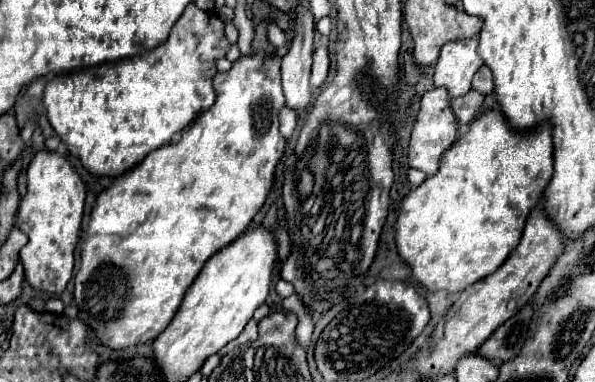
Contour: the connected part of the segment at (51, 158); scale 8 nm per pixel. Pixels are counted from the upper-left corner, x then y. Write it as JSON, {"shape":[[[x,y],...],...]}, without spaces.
{"shape":[[[51,151],[35,153],[27,167],[27,193],[19,203],[17,227],[29,237],[29,243],[21,249],[25,279],[33,289],[49,297],[59,297],[73,275],[73,253],[79,241],[85,193],[81,177],[65,157]]]}

